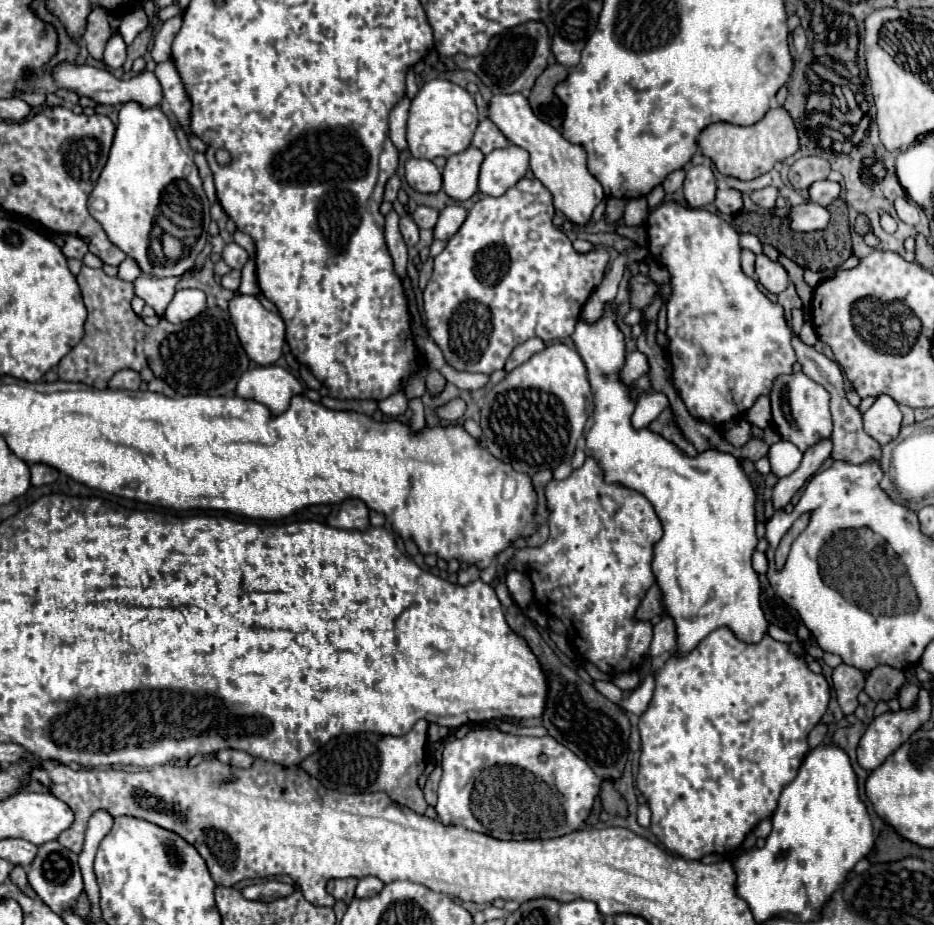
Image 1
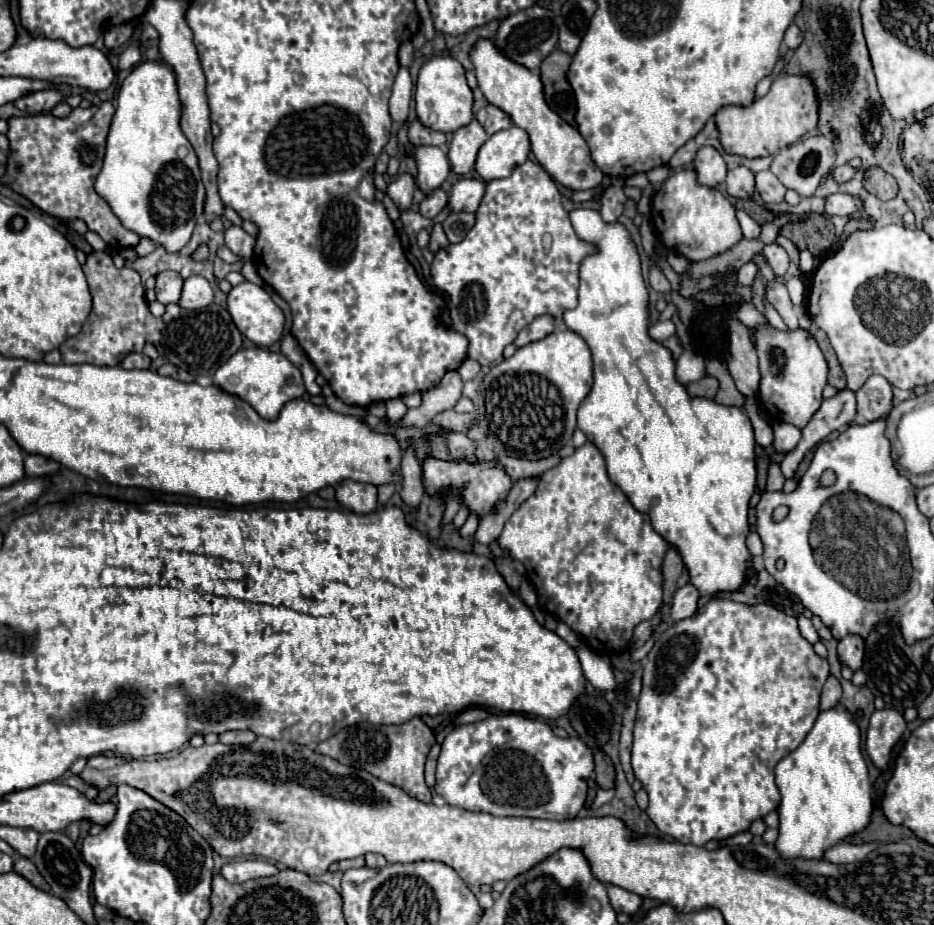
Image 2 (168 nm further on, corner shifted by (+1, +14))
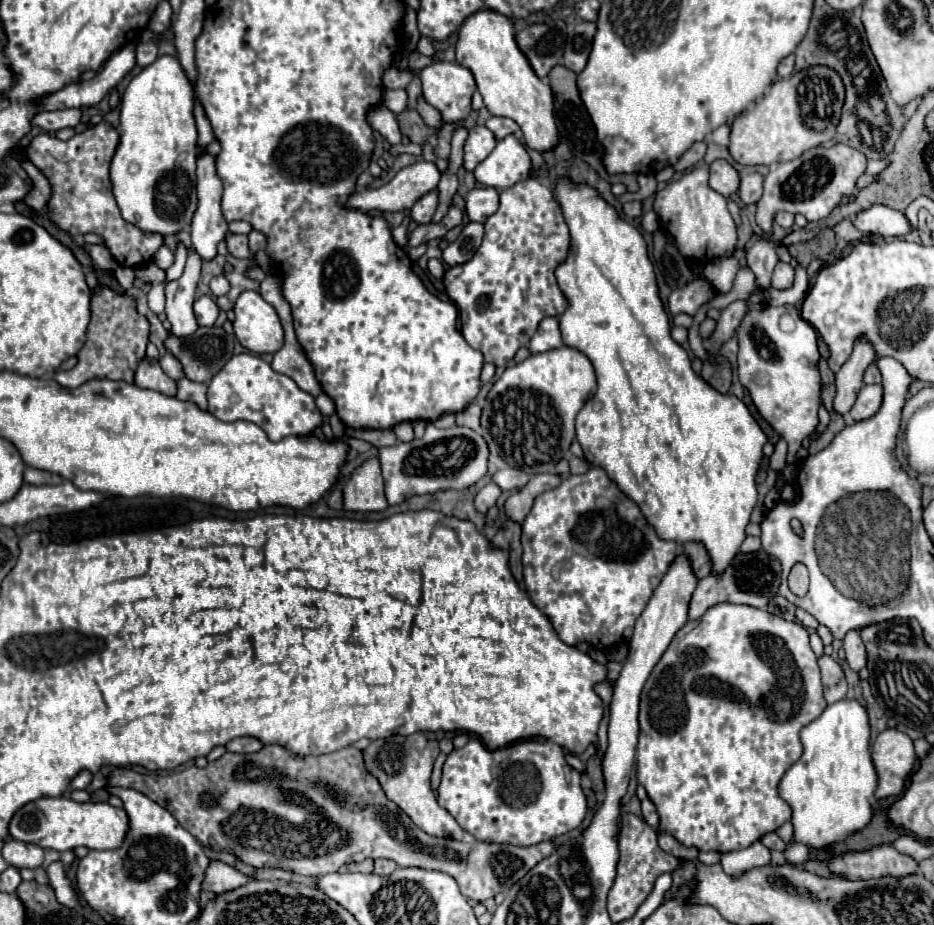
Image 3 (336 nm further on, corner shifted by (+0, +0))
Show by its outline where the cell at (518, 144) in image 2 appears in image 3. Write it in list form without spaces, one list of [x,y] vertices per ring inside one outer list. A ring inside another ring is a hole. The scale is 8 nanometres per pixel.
[[[511,134],[497,142],[495,150],[475,168],[475,178],[491,188],[503,190],[515,182],[527,180],[531,158],[525,146]]]

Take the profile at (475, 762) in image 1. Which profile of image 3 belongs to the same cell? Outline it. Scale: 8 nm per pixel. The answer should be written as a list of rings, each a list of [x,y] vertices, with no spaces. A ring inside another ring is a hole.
[[[471,738],[463,748],[453,750],[447,756],[443,766],[443,780],[437,788],[437,800],[475,840],[513,846],[549,842],[577,828],[587,814],[581,776],[567,766],[563,748],[551,740],[523,740],[489,752],[479,738]]]

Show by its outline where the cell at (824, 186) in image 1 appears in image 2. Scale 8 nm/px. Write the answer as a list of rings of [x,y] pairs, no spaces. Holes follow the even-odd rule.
[[[836,166],[834,170],[832,170],[832,178],[838,182],[838,184],[842,184],[842,182],[848,182],[852,176],[856,174],[856,170],[854,168],[850,168],[850,166]]]

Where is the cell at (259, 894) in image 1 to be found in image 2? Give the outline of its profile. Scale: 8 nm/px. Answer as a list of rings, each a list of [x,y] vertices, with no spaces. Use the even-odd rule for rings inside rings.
[[[238,860],[238,862],[230,862],[222,868],[222,876],[228,882],[248,882],[254,878],[266,878],[266,876],[274,876],[280,870],[264,860]]]

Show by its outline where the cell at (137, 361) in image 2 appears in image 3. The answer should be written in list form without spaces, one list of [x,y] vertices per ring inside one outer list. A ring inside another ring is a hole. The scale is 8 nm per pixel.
[[[143,358],[139,362],[139,378],[135,372],[135,384],[139,384],[139,388],[155,390],[155,392],[161,392],[165,396],[175,396],[175,392],[177,392],[177,382],[171,380],[161,370],[159,362],[151,360],[151,358]]]

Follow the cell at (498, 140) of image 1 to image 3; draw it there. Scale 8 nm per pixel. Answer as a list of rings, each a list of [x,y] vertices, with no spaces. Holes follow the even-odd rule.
[[[491,116],[491,118],[485,122],[485,126],[491,128],[491,132],[495,132],[495,138],[497,138],[497,140],[503,140],[507,134],[517,134],[517,132],[519,132],[517,122],[513,122],[511,118]]]

